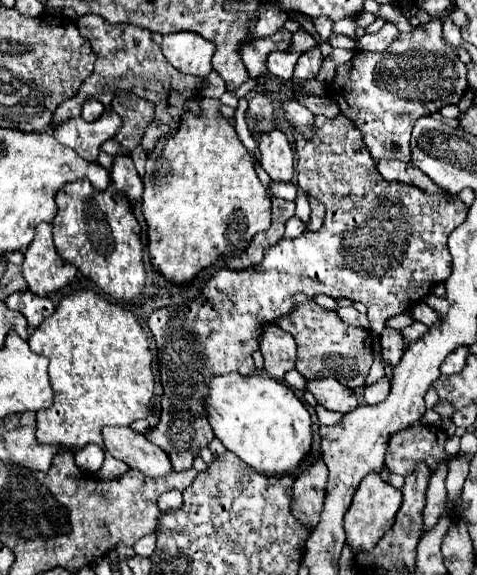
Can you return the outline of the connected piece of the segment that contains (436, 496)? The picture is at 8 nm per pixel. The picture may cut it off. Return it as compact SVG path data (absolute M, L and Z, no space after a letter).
M439 463L427 487L427 505L423 509L425 531L429 531L445 511L445 495L447 495L445 477L447 477L447 463Z

